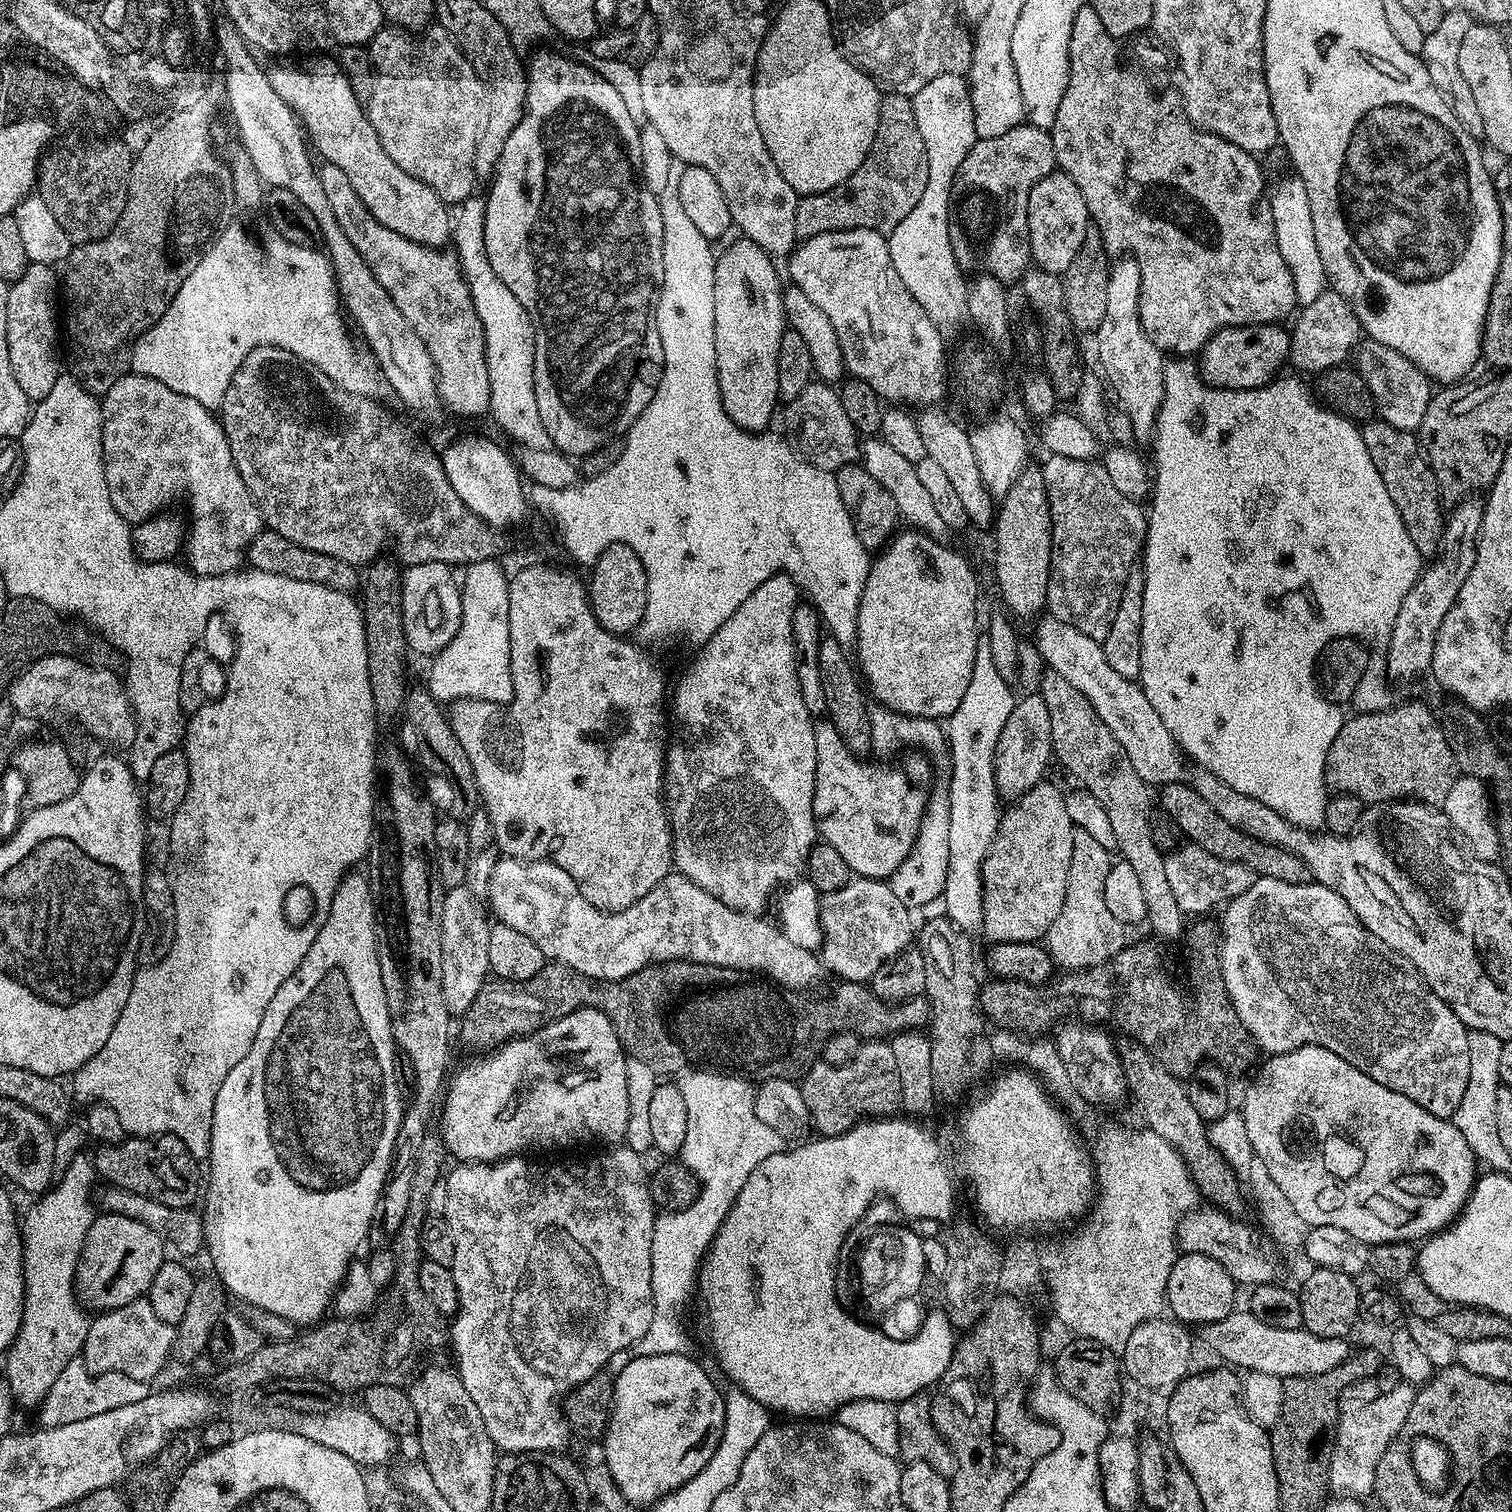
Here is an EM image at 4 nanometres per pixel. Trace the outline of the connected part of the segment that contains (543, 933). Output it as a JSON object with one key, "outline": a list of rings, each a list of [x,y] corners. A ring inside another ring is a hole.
{"outline":[[[504,856],[490,874],[486,900],[491,915],[499,923],[518,930],[518,934],[526,934],[526,938],[530,938],[530,942],[542,950],[545,961],[564,964],[578,974],[589,976],[591,980],[615,982],[653,962],[665,960],[692,960],[696,964],[736,968],[739,972],[759,974],[784,988],[797,990],[808,990],[822,973],[822,961],[813,949],[794,946],[794,942],[790,942],[790,938],[786,938],[786,934],[773,921],[771,924],[768,920],[760,920],[764,918],[759,915],[739,912],[718,902],[714,894],[706,894],[702,886],[690,882],[690,878],[675,870],[662,878],[662,882],[658,882],[650,894],[638,898],[638,902],[629,908],[623,908],[620,912],[603,912],[601,908],[588,903],[576,880],[570,878],[562,866],[553,864],[551,859],[516,860],[512,856]]]}

